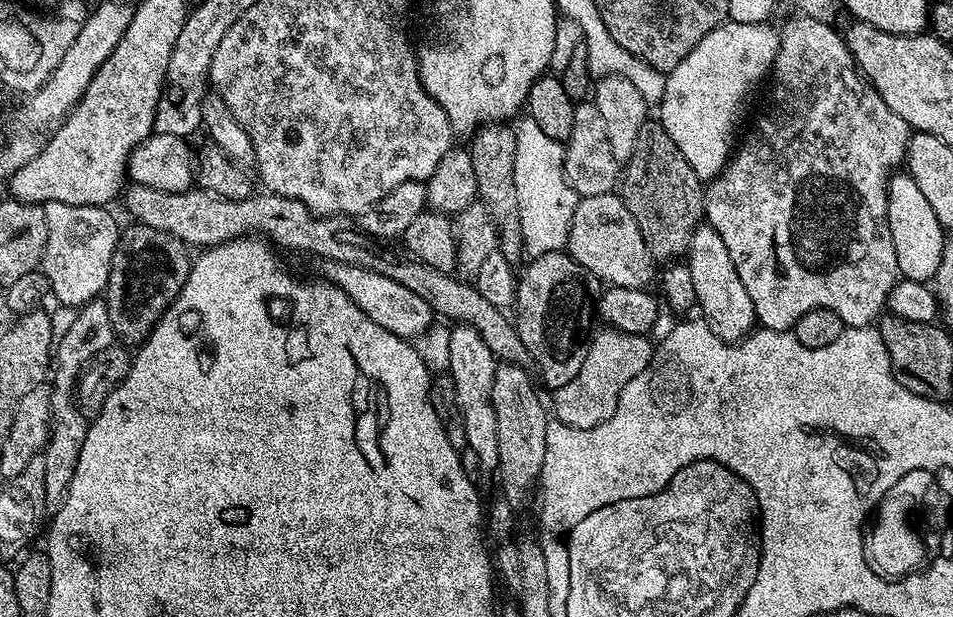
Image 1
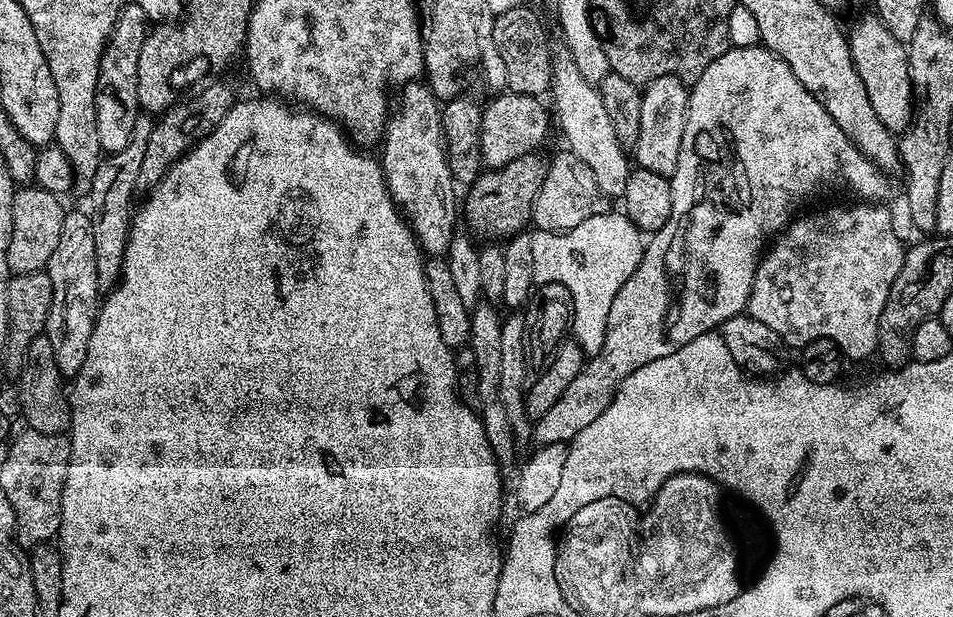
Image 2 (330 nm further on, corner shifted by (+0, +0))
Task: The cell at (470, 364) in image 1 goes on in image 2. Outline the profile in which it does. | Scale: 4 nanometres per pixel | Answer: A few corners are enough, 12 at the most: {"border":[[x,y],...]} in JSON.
{"border":[[399,89],[382,137],[392,201],[429,257],[458,232],[441,105]]}

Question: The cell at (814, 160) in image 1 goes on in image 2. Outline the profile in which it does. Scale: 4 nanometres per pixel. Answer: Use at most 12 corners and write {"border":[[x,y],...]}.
{"border":[[883,203],[797,215],[746,312],[876,352],[906,248]]}

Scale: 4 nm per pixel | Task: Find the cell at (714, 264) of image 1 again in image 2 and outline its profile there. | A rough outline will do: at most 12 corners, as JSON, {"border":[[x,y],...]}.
{"border":[[676,76],[641,91],[639,167],[678,170],[690,88]]}

